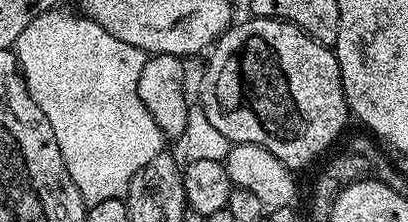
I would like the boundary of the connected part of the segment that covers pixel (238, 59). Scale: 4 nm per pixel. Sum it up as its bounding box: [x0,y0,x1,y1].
[197,16,349,171]

